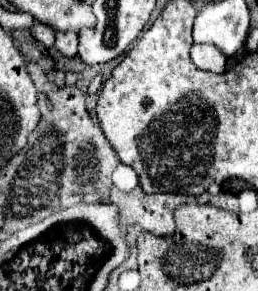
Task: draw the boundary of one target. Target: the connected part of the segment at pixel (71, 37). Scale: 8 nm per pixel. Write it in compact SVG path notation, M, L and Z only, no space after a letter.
M55 32L55 48L67 56L77 56L77 32Z

